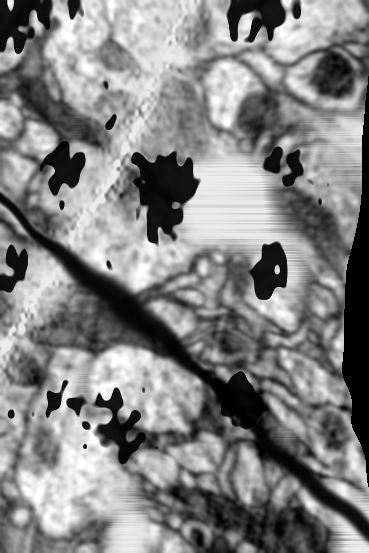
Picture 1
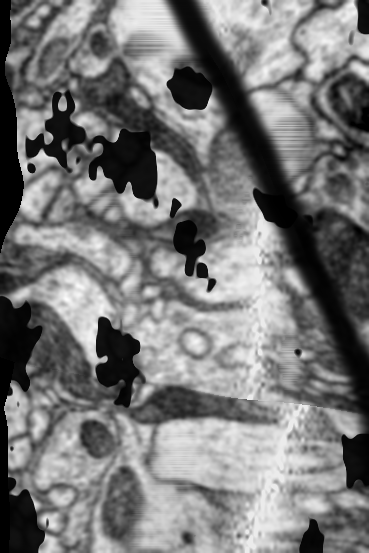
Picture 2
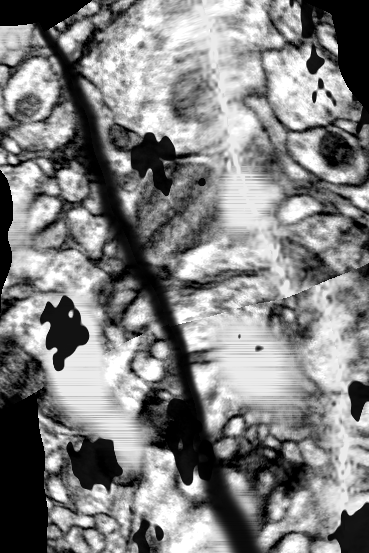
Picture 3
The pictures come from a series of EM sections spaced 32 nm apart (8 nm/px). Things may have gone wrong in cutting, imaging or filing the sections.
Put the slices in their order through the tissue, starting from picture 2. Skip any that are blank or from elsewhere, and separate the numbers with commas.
2, 1, 3

